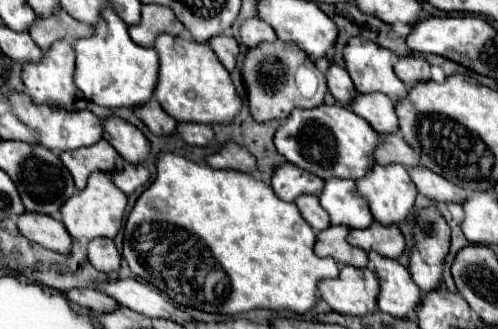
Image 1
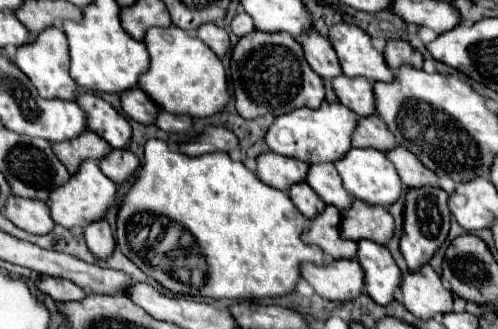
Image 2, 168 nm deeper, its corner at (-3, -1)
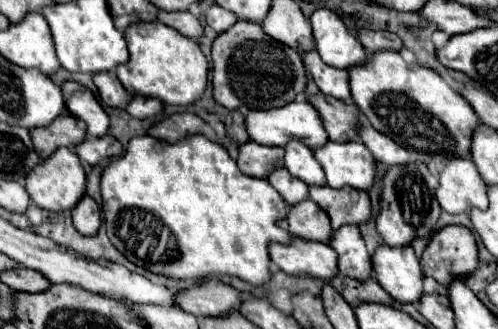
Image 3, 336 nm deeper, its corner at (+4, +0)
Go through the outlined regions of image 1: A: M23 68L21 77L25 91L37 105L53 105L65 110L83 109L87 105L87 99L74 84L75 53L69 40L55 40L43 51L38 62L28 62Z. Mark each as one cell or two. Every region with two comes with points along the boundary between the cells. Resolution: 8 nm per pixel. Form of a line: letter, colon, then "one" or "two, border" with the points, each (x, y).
A: one

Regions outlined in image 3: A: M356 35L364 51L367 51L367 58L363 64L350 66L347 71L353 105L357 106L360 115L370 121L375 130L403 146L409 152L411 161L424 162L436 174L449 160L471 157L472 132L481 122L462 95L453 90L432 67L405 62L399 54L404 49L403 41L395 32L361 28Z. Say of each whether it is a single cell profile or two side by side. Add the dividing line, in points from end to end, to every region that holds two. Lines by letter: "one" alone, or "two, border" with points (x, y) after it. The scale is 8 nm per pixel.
A: two, border (398, 52), (392, 49), (381, 49), (367, 55)

